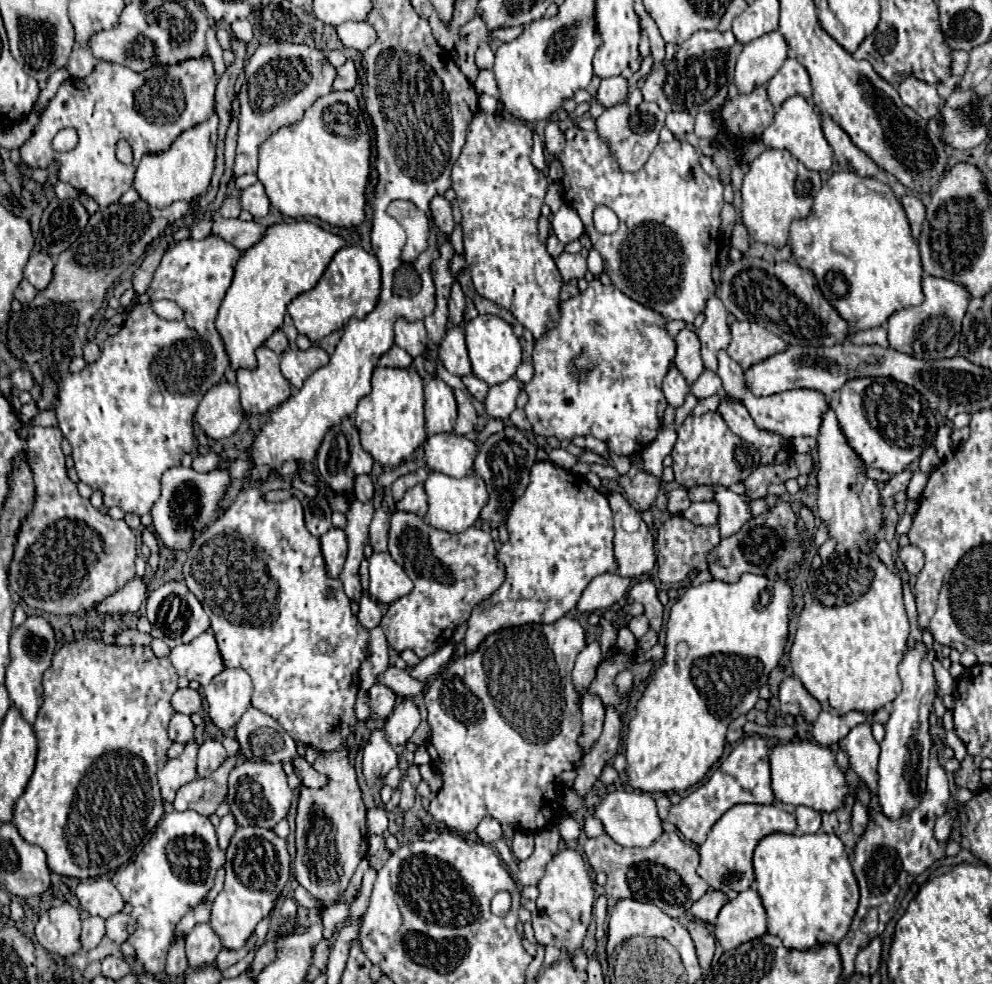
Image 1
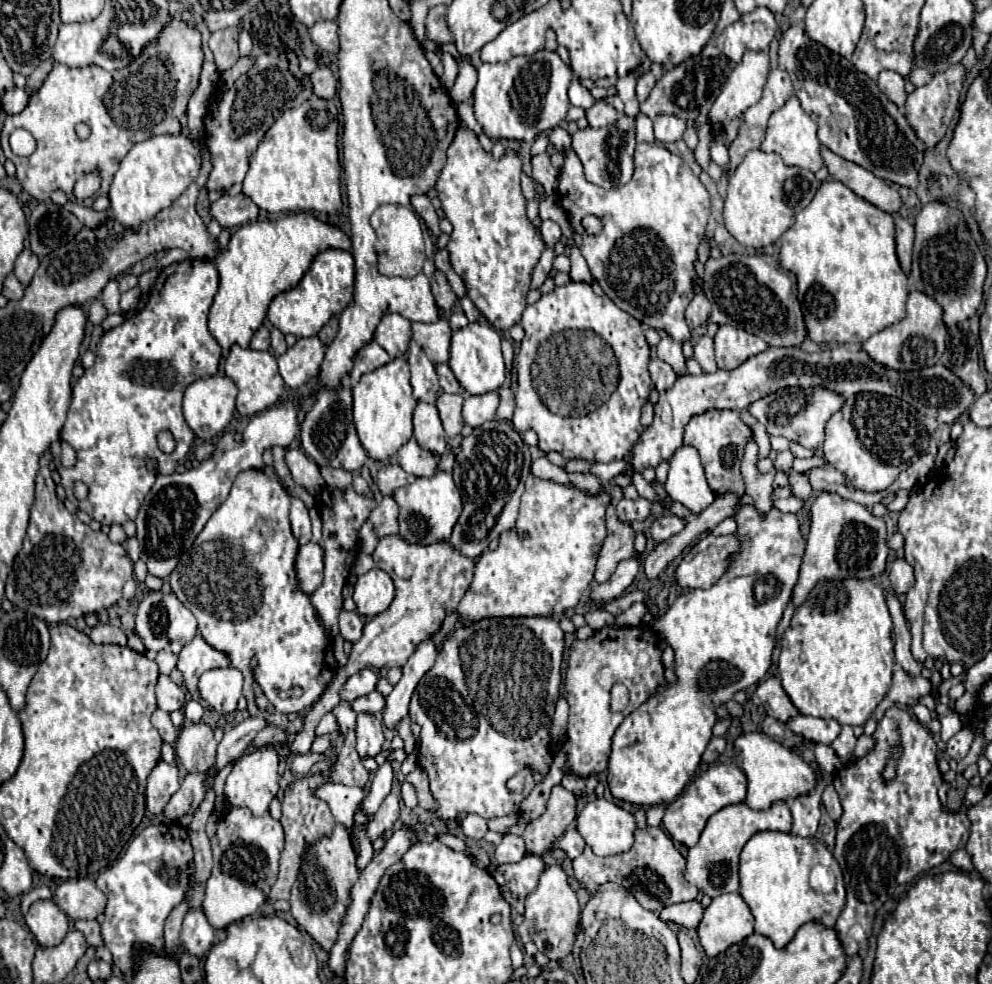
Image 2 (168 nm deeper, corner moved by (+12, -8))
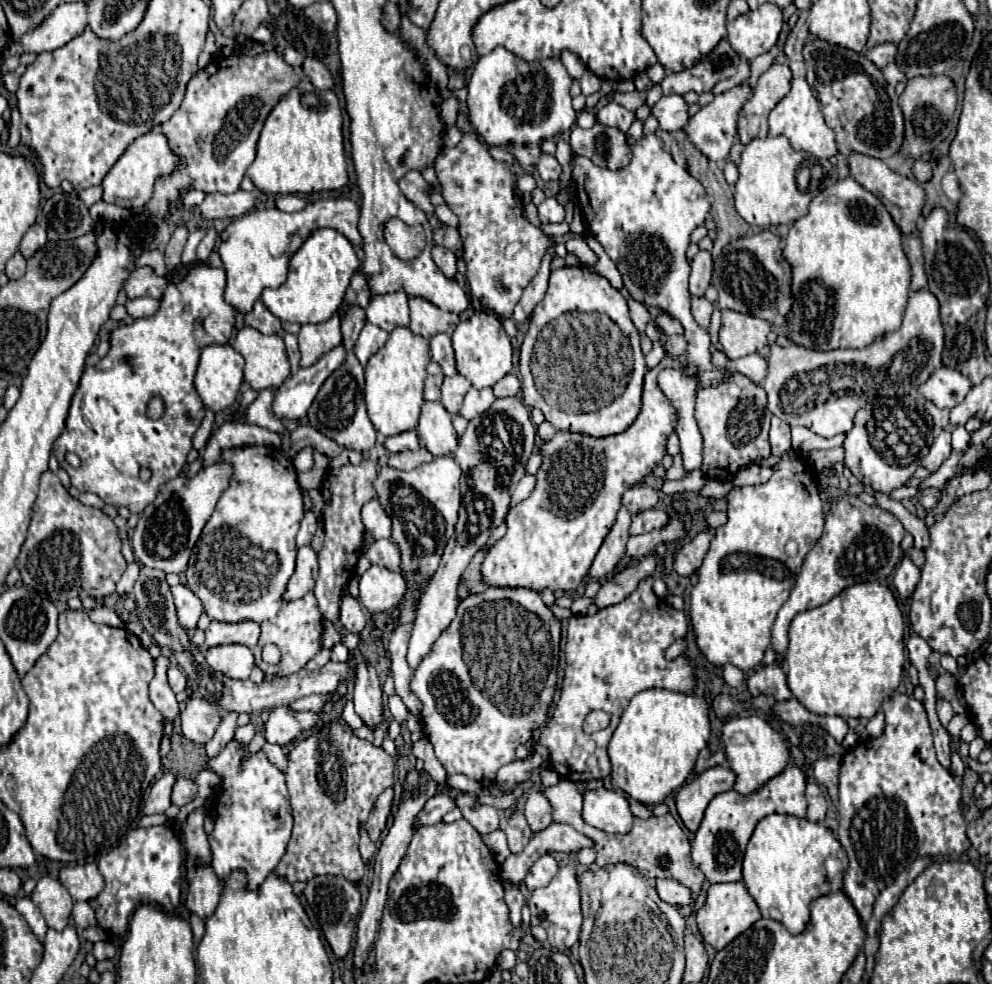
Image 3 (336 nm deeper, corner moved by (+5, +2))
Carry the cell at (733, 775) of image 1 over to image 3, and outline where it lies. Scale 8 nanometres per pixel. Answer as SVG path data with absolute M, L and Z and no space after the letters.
M712 766L712 768L704 770L702 774L698 774L692 782L682 786L676 794L676 810L678 810L684 826L690 832L696 832L710 800L716 794L732 790L734 782L736 782L736 774L732 768Z

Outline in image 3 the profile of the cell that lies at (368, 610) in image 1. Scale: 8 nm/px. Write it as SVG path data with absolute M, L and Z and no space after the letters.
M346 593L342 596L342 604L340 604L340 622L344 624L344 628L348 632L362 632L366 626L366 616L364 610L360 606L360 602L356 598L352 598Z

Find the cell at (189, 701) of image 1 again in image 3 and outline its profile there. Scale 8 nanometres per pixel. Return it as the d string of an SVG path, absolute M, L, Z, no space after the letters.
M170 662L166 674L168 674L168 684L170 684L174 694L186 690L186 674L184 674L184 670L176 662Z

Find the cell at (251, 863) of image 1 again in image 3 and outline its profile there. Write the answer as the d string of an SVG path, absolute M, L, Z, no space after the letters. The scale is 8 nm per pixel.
M232 740L216 758L208 762L210 770L222 776L214 832L208 840L212 846L212 868L216 876L226 882L232 870L240 870L248 876L246 888L258 890L286 854L292 834L292 808L288 804L284 774L272 766L262 752L254 754L248 762L242 762L244 750L244 744Z

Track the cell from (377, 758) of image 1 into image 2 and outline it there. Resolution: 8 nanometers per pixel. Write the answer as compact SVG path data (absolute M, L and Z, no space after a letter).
M367 712L357 714L355 736L357 736L357 752L359 756L375 756L383 750L383 730L381 722Z

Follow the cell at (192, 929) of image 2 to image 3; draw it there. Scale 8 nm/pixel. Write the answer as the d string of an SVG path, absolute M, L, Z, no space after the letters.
M210 866L206 868L196 868L186 874L190 886L188 886L188 896L186 896L186 908L200 916L202 920L210 918L214 914L214 908L220 902L222 894L222 882L216 878L214 870Z

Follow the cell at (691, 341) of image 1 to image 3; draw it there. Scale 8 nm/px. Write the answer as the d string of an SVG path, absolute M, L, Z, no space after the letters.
M660 314L658 318L656 318L656 324L658 324L658 328L666 334L666 336L672 336L672 334L684 334L684 328L682 328L682 324L678 322L678 320L674 320L672 316L666 316L666 314Z

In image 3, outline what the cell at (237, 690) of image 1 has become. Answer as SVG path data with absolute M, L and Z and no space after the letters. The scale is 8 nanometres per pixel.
M228 644L206 650L206 662L214 672L222 672L234 680L246 680L254 668L254 656L250 648L240 644Z

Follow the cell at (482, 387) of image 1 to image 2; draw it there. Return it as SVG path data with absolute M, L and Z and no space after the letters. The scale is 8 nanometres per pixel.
M435 364L435 370L437 370L437 376L439 376L439 384L445 392L449 392L449 394L463 394L465 392L447 364Z

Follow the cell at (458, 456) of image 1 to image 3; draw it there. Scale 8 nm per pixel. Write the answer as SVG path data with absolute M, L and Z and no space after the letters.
M408 430L408 432L402 432L402 434L394 436L394 438L386 438L384 446L390 452L406 452L406 450L418 450L420 442L418 442L416 430Z

